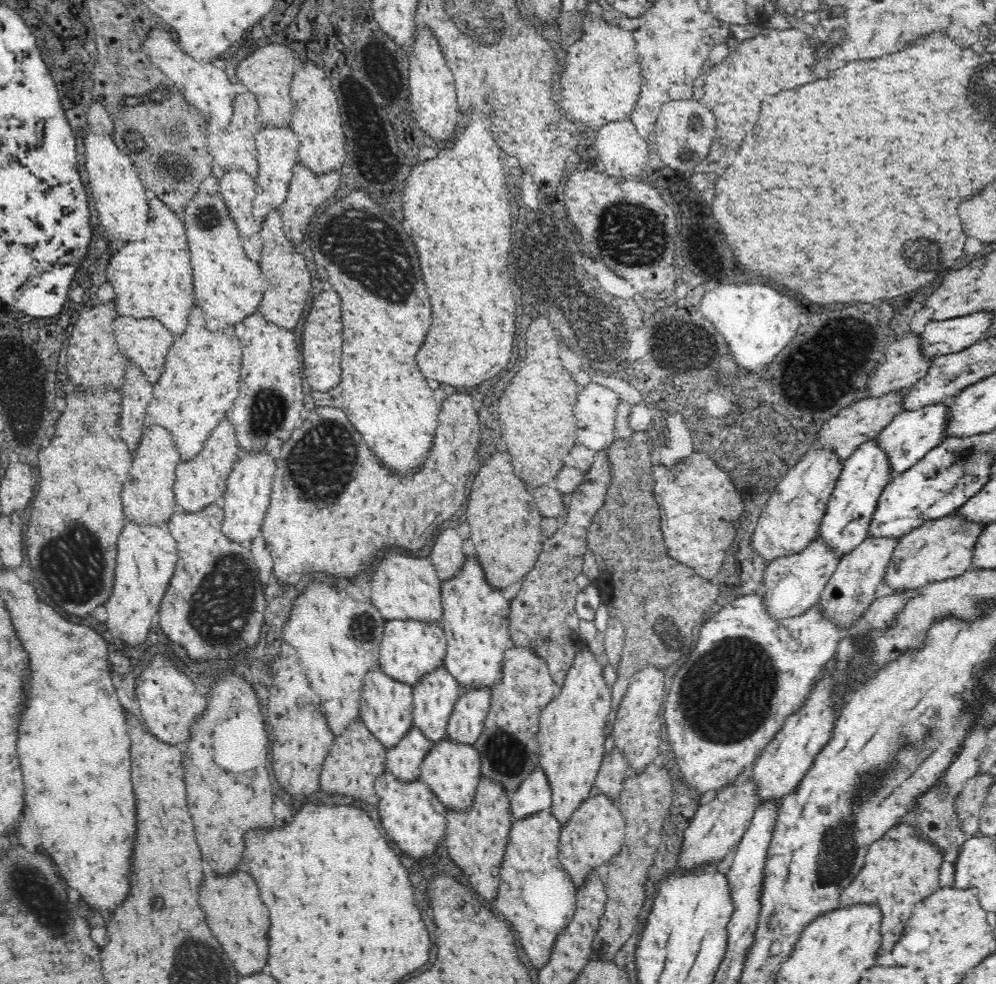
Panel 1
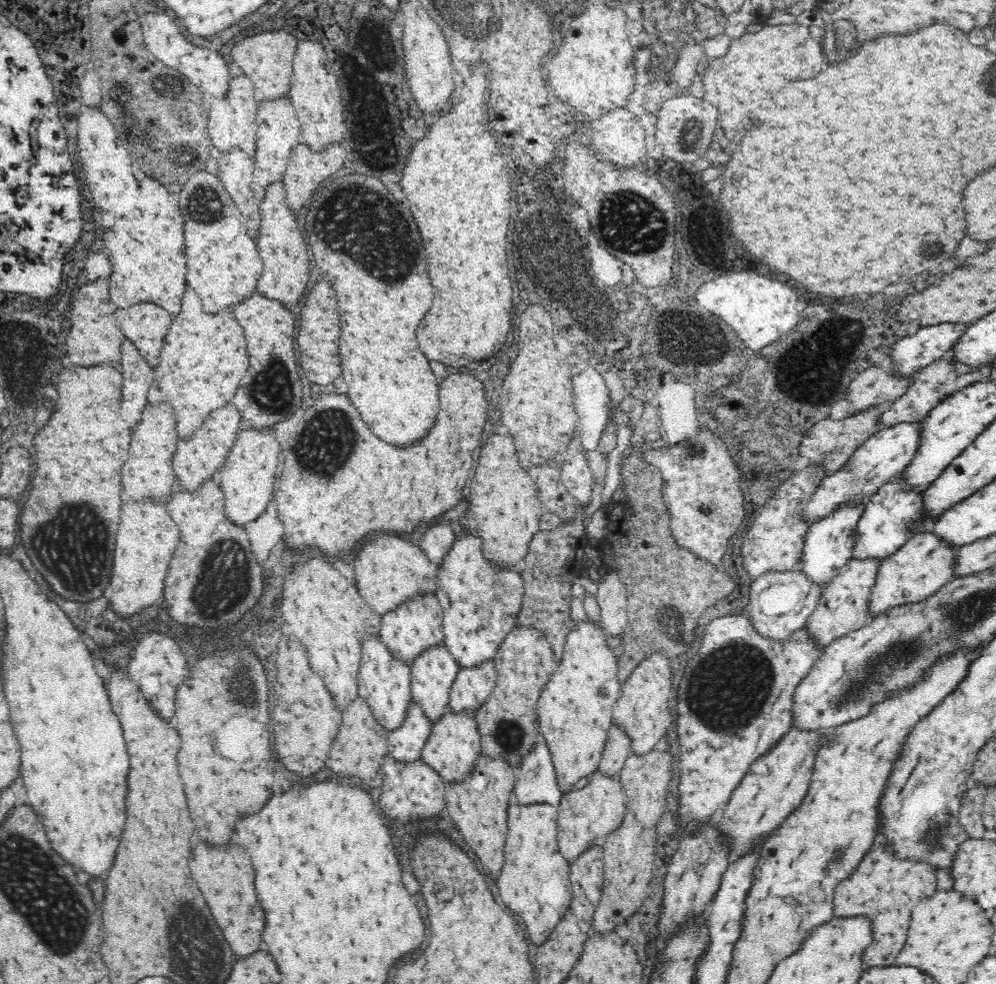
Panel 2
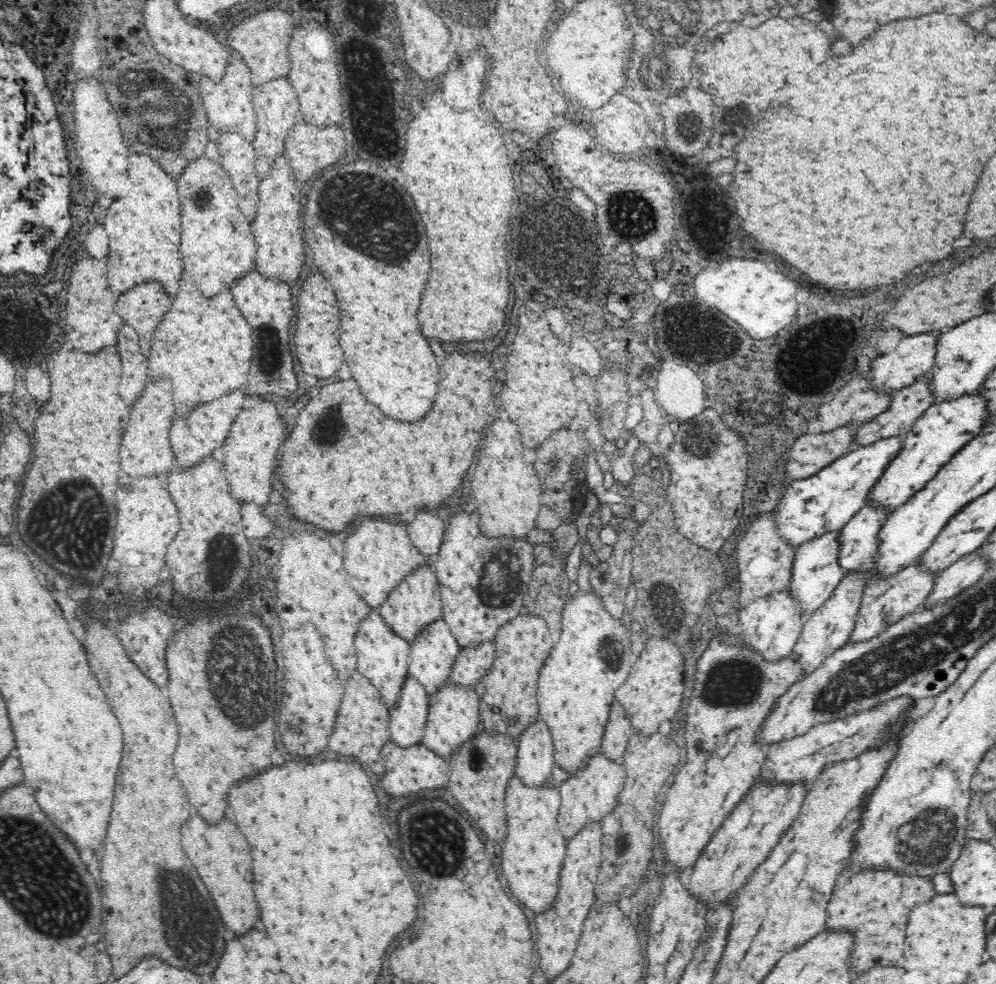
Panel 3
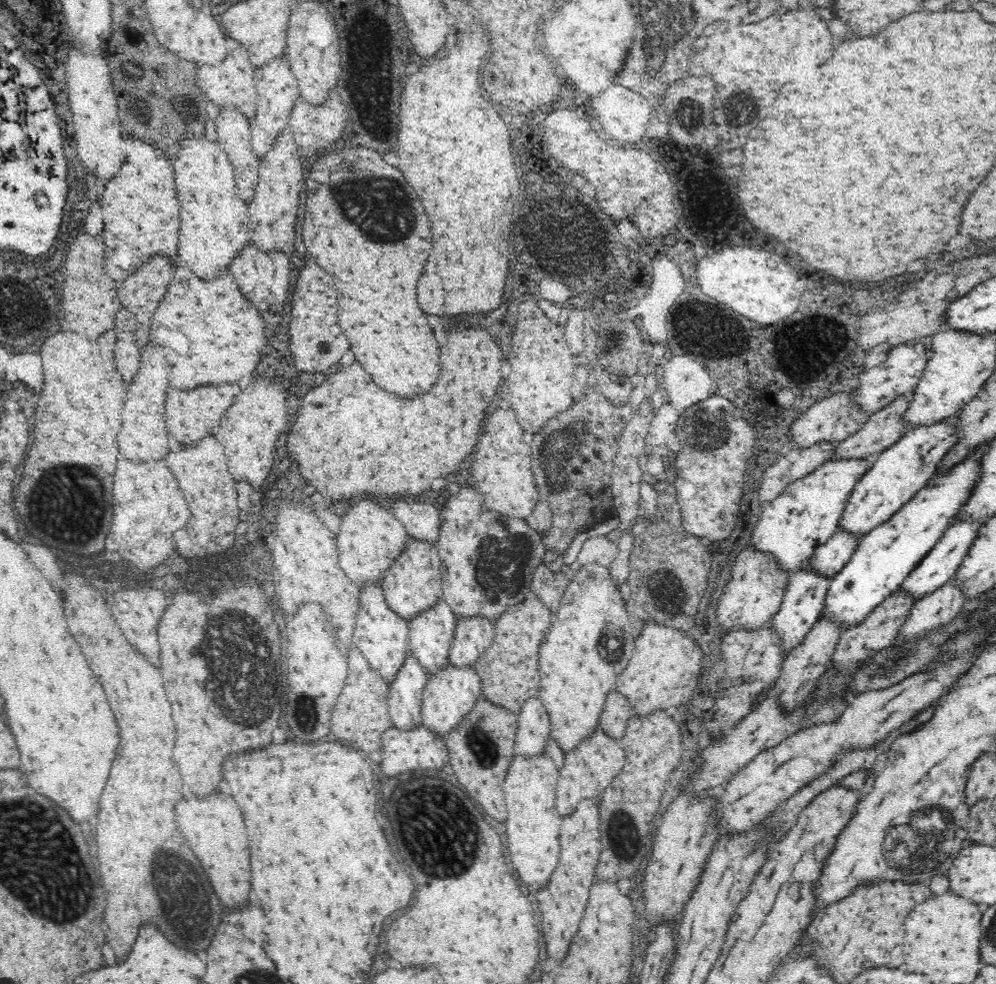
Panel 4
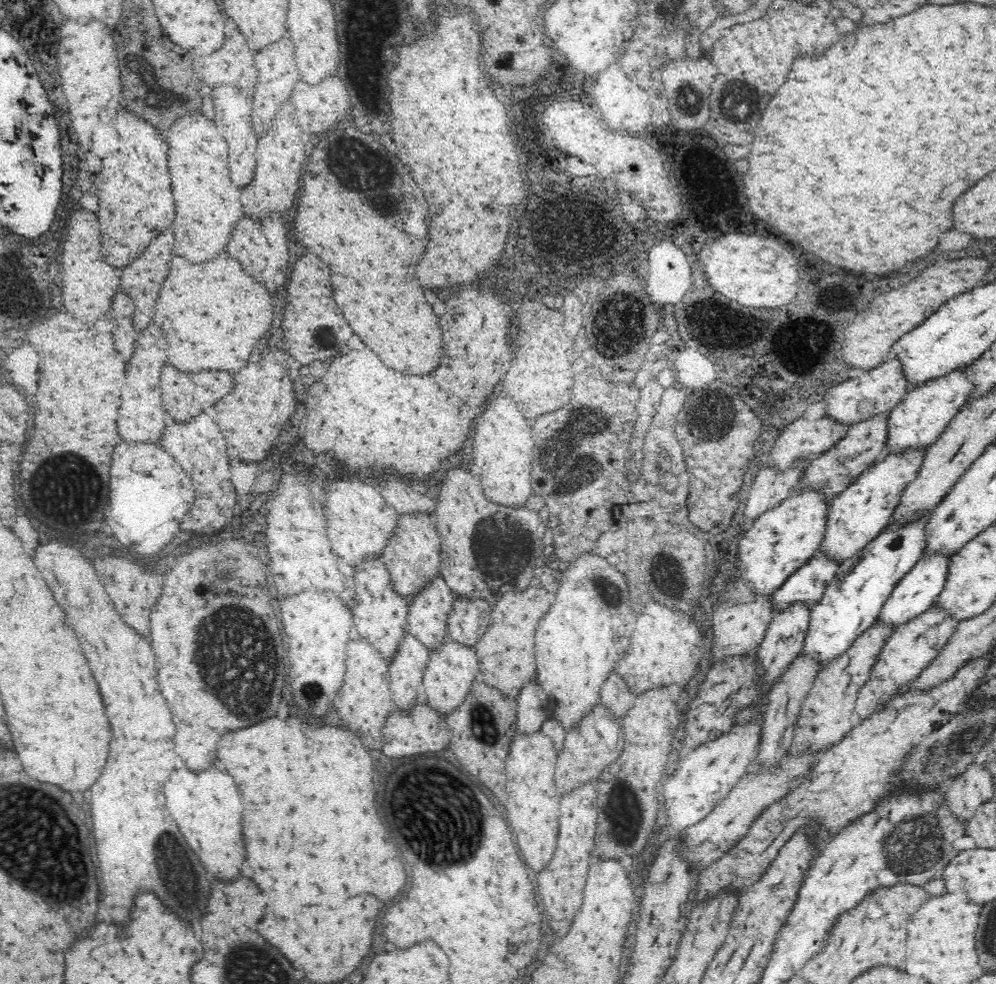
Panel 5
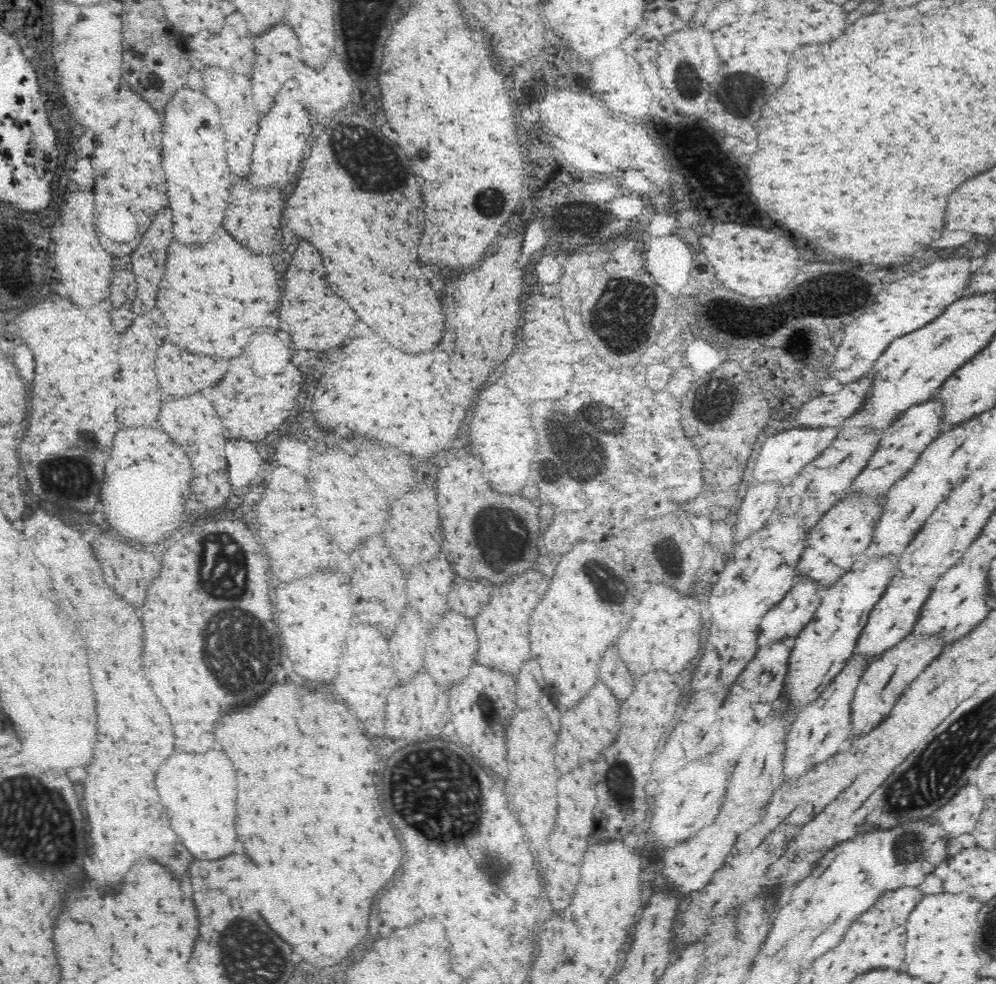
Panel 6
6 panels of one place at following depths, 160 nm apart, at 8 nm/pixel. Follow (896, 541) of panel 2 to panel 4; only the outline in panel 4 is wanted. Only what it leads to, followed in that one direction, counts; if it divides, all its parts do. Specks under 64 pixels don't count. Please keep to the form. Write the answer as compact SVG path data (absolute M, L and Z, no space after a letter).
M836 532L828 542L817 546L814 555L807 561L807 568L822 578L832 578L852 558L860 540Z

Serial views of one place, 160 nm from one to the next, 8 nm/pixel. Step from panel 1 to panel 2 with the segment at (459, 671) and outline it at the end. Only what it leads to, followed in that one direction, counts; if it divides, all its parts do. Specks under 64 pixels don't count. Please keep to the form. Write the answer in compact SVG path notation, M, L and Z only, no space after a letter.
M458 536L436 570L434 591L443 610L442 642L450 649L460 668L494 658L506 632L518 624L524 594L521 564L494 563L485 556L480 546L480 536Z

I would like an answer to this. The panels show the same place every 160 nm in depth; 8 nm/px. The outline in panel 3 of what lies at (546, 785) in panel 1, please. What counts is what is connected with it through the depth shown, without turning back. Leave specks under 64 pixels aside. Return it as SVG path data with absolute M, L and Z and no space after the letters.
M538 716L538 720L518 738L515 773L526 778L526 782L546 782L546 778L550 778L552 764L555 764L546 722Z

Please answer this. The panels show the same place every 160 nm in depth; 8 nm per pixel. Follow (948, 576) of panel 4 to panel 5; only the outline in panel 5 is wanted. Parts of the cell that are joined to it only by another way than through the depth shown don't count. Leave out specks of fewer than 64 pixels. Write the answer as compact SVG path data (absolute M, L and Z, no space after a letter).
M935 555L928 559L920 559L918 562L896 583L894 590L891 590L890 596L882 605L876 619L877 624L887 626L892 632L896 631L900 626L905 626L908 622L912 622L914 618L922 616L926 610L933 606L935 598L943 589L946 582L948 559L942 559Z

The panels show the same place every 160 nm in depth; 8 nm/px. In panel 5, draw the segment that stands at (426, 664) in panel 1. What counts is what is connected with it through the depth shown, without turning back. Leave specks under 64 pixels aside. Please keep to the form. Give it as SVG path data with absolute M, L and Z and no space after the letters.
M428 511L398 513L397 523L384 548L384 562L394 579L394 587L404 598L412 601L420 585L425 585L441 572L441 542L434 515Z

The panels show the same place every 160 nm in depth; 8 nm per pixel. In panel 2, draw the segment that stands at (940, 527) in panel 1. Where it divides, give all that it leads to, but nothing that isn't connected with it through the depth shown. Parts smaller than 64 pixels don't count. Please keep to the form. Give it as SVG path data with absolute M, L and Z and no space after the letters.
M932 532L910 537L895 554L880 562L875 574L875 583L867 600L869 621L886 614L898 606L924 602L953 578L953 560L956 553L946 547Z

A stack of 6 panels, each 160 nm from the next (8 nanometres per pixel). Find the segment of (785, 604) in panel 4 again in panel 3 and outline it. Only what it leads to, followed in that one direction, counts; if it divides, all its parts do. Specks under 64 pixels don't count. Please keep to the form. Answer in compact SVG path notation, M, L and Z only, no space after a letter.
M826 532L820 538L814 538L812 542L806 542L794 553L791 570L791 581L787 587L793 600L797 602L799 618L806 621L812 612L816 612L830 596L844 576L844 570L838 566L836 556L838 556L837 532Z

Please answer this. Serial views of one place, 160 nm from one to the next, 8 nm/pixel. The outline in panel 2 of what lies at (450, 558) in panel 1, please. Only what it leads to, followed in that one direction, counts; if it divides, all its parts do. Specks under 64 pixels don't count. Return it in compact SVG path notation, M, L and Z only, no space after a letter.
M444 523L435 526L427 524L416 534L416 544L436 566L448 554L450 542L454 542L454 532L450 526L444 526Z

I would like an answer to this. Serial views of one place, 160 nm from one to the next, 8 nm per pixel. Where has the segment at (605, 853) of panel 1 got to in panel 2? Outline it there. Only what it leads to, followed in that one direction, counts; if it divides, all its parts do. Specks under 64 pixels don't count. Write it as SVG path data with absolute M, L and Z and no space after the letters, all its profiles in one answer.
M594 770L590 774L588 784L584 788L562 793L562 800L558 804L560 816L557 820L557 839L560 851L568 862L570 862L570 858L576 858L578 850L583 851L586 848L586 842L592 842L596 836L601 841L622 822L626 799L620 778L606 776L600 770Z

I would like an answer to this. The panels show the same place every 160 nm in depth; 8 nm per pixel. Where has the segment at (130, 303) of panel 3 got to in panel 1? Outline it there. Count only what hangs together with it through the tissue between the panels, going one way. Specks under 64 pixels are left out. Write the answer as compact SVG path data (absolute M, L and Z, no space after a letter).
M122 318L113 320L118 347L128 358L134 358L150 382L158 380L164 366L166 350L174 342L174 334L158 318Z

